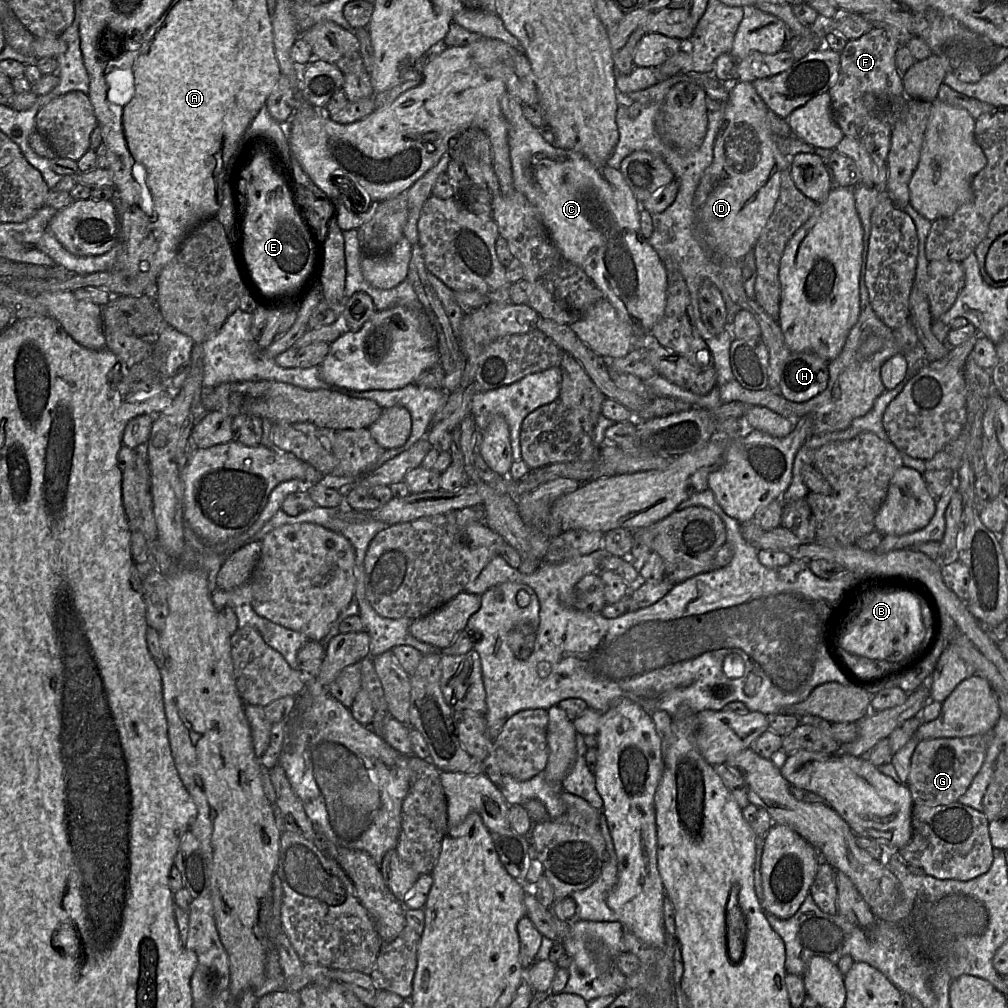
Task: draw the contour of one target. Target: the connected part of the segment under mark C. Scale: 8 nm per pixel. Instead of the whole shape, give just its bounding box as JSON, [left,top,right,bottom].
[500,92,668,334]

